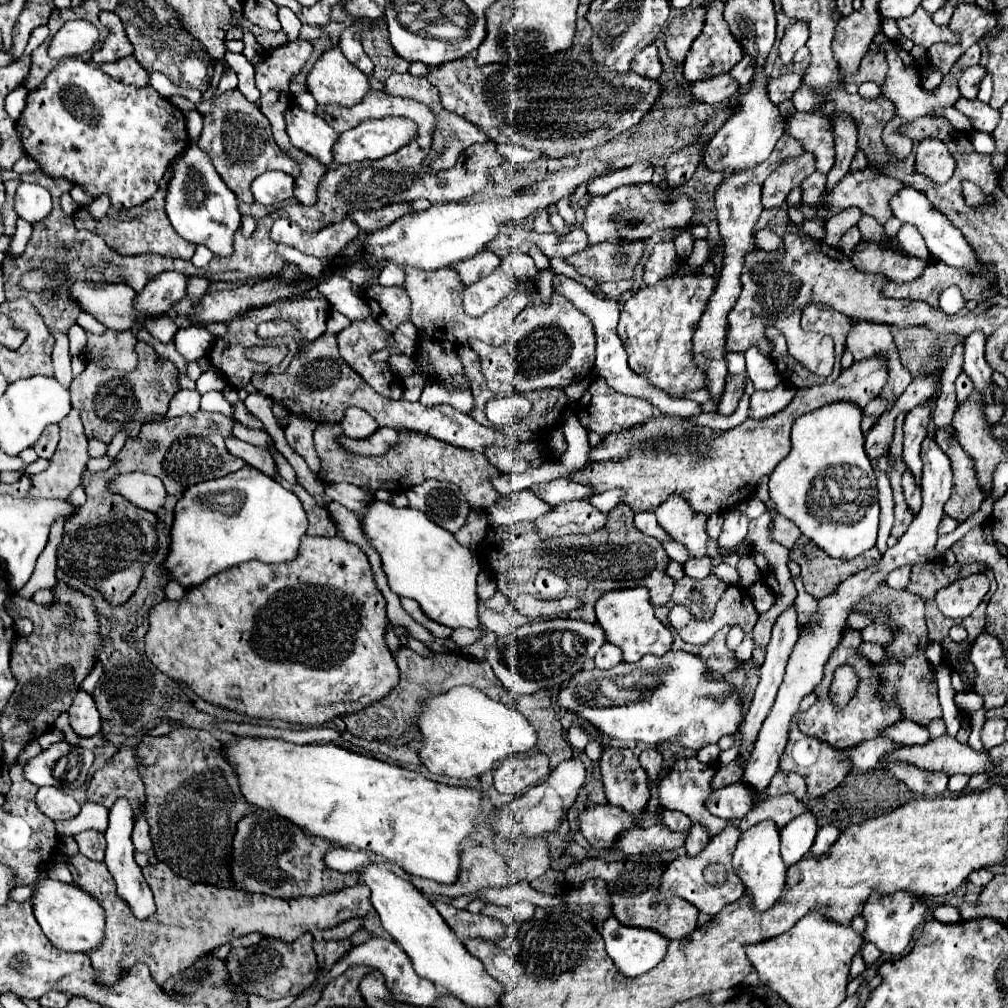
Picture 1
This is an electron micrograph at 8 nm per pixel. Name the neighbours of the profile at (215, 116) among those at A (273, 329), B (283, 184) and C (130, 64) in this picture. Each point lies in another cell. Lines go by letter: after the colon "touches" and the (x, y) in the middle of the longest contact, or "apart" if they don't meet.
A: apart
B: touches (263, 173)
C: apart

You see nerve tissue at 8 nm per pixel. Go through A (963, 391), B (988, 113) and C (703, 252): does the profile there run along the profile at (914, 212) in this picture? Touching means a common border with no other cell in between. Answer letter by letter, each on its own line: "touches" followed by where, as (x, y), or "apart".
A: apart
B: apart
C: apart

